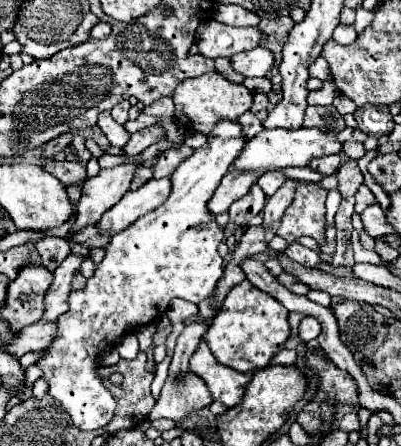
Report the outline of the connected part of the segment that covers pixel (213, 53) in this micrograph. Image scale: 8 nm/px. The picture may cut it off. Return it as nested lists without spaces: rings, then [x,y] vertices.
[[[208,19],[200,23],[196,31],[196,43],[200,47],[200,55],[218,59],[254,49],[260,41],[260,35],[262,33],[258,31],[258,27],[230,27]]]

